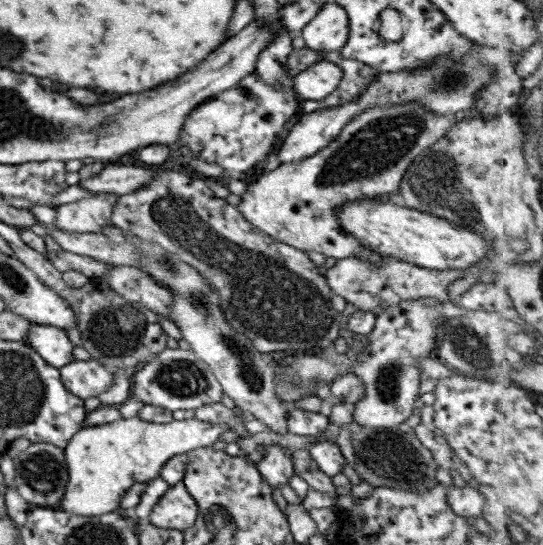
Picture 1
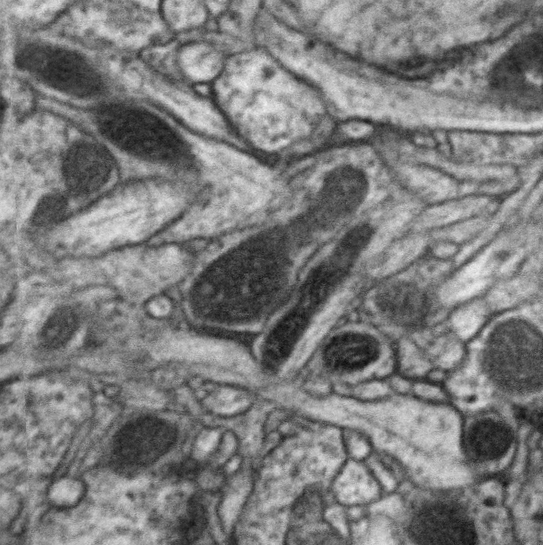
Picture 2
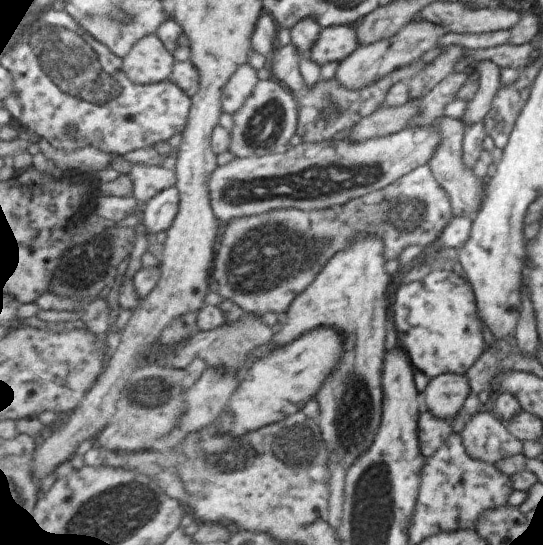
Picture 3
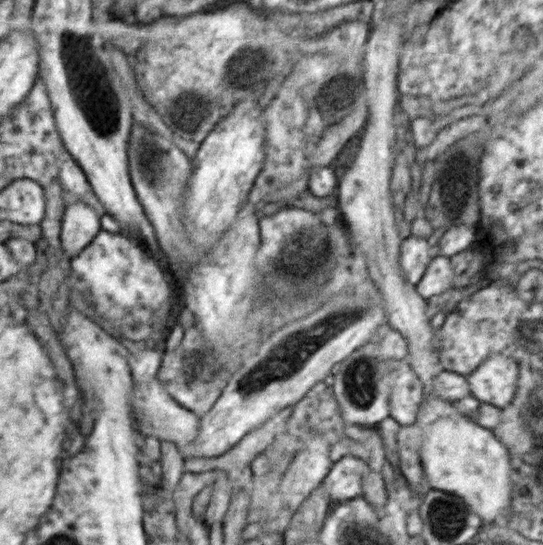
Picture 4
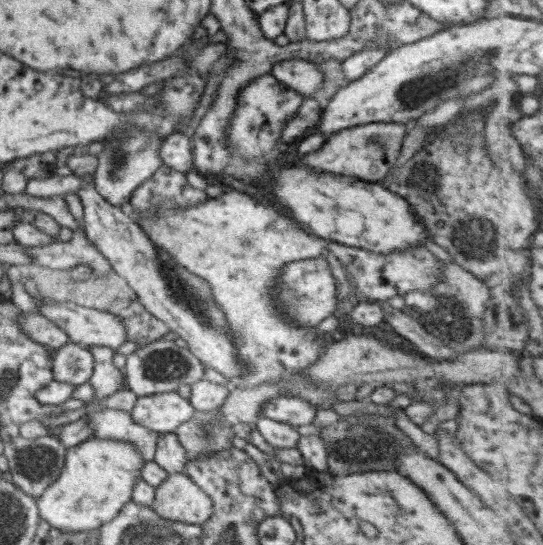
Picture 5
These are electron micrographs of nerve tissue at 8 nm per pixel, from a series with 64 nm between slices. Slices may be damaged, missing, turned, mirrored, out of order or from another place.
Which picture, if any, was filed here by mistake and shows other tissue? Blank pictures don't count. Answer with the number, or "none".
none

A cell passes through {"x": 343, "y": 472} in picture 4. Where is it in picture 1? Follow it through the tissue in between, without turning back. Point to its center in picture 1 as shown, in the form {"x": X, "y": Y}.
{"x": 53, "y": 344}

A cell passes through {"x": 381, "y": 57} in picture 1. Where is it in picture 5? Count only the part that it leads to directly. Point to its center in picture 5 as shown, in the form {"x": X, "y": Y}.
{"x": 380, "y": 25}

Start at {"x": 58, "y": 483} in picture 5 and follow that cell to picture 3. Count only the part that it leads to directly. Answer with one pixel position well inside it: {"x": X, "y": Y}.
{"x": 217, "y": 17}

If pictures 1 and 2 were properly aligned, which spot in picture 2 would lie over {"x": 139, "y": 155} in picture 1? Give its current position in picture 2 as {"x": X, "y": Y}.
{"x": 376, "y": 130}

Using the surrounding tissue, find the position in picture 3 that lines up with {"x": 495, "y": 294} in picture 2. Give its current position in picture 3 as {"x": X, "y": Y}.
{"x": 381, "y": 27}

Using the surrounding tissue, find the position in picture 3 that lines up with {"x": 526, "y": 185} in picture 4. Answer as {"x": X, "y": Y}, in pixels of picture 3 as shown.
{"x": 32, "y": 223}

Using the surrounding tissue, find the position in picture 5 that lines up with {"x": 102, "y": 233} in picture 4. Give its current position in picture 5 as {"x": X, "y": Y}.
{"x": 299, "y": 101}

